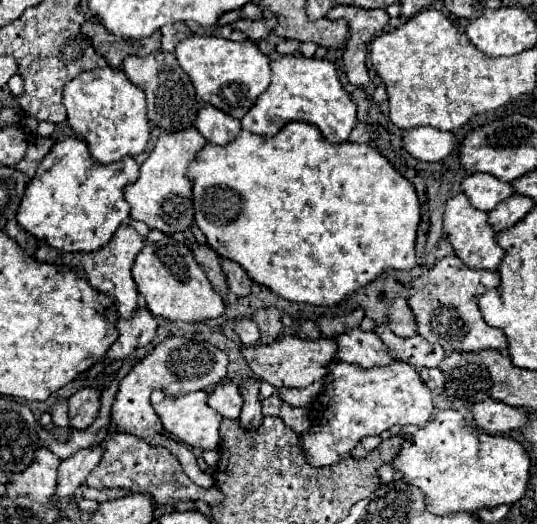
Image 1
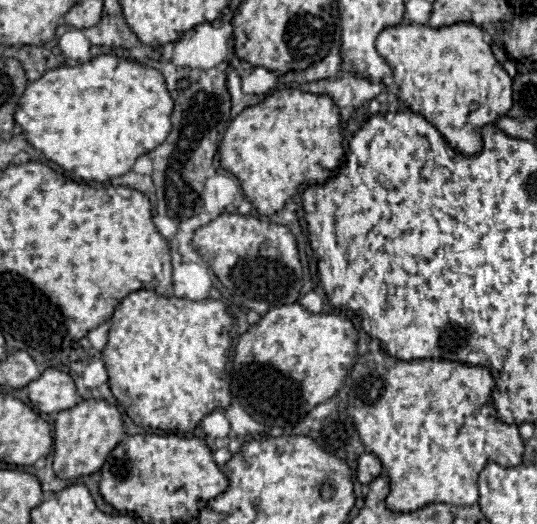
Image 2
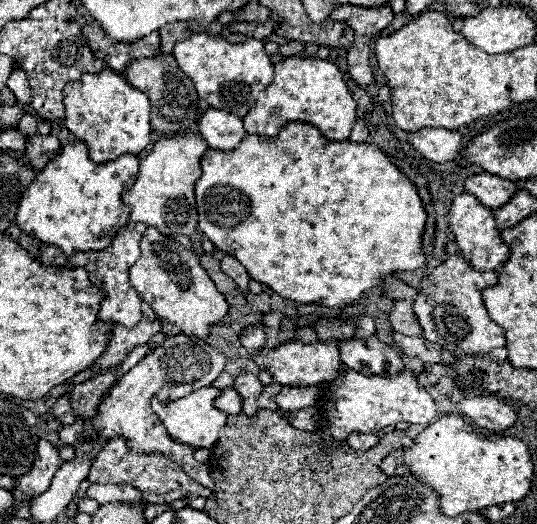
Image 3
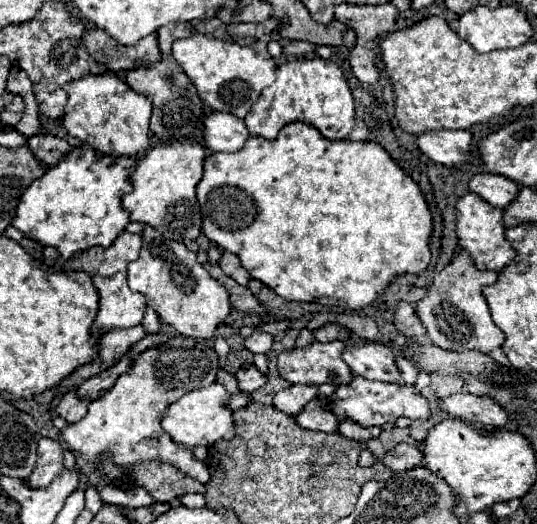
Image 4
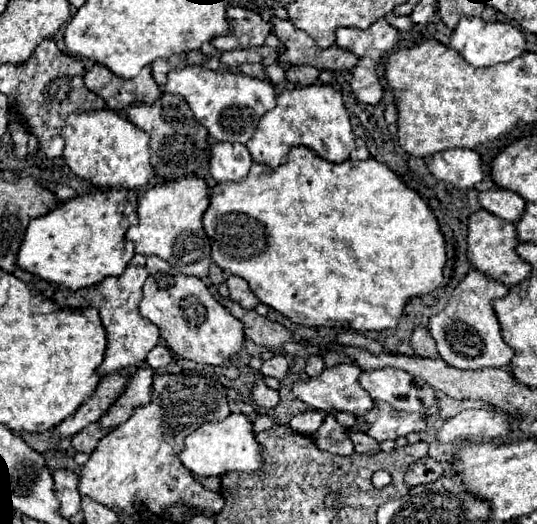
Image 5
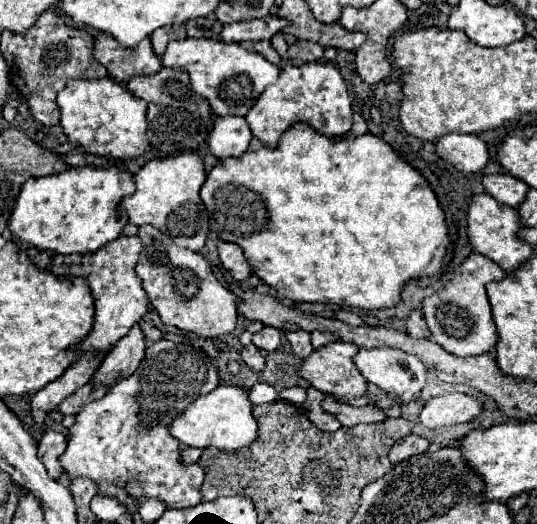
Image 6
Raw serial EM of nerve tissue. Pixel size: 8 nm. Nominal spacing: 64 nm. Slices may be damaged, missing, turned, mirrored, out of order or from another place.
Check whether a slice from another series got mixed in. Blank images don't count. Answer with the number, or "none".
2

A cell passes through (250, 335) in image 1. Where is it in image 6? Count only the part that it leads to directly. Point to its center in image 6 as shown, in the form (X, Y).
(269, 339)

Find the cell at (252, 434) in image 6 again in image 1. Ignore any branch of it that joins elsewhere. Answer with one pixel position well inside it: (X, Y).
(188, 417)

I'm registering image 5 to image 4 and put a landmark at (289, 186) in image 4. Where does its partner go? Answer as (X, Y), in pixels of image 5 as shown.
(293, 211)

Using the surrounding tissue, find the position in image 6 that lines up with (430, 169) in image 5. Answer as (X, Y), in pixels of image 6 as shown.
(428, 150)

